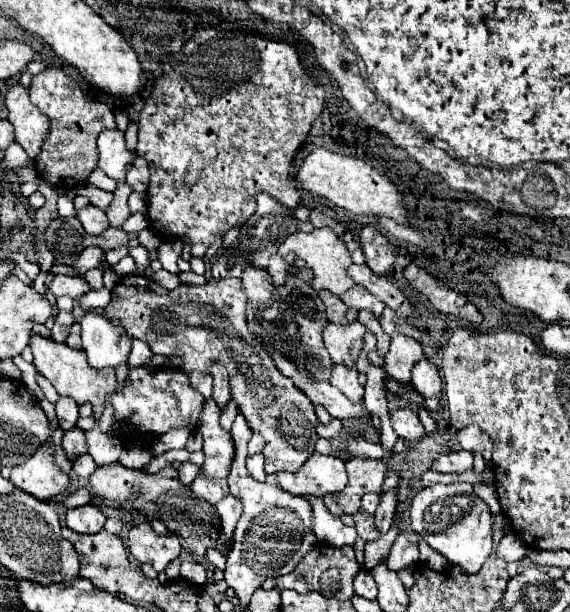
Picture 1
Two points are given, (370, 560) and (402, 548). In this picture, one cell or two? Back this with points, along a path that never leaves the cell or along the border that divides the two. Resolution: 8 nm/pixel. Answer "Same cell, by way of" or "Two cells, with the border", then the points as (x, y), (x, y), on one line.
Two cells, with the border (383, 561), (388, 556), (392, 543), (397, 539), (398, 534)

